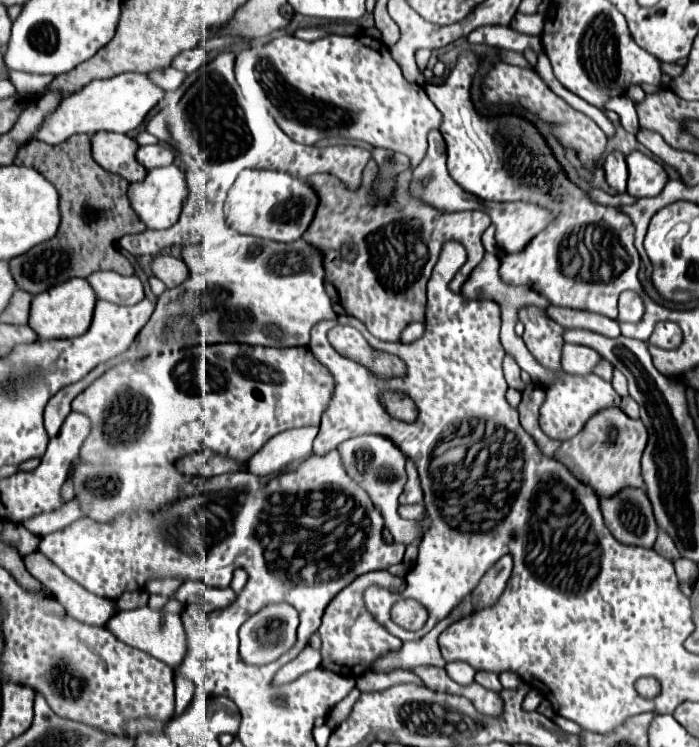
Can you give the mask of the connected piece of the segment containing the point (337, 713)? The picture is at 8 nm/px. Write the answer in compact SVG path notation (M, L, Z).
M355 687L331 710L325 722L331 730L336 729L336 727L338 727L349 716L353 705L359 699L360 695L361 692Z

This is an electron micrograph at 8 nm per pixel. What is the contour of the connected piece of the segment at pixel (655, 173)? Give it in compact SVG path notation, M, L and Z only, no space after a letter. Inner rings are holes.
M634 151L626 157L628 163L628 195L640 197L654 197L658 195L664 185L668 183L668 175L660 163L654 159Z

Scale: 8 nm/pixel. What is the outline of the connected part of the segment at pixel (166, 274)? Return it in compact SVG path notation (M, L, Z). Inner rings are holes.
M156 255L150 261L150 271L154 273L154 277L166 283L166 287L176 287L178 281L186 277L186 265L180 259L168 255Z

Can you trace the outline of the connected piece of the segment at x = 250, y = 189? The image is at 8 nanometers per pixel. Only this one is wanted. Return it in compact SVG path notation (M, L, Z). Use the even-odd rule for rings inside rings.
M246 169L228 191L224 201L224 217L226 223L238 233L290 243L300 239L304 229L308 229L316 211L316 201L314 189L304 179L280 171Z

